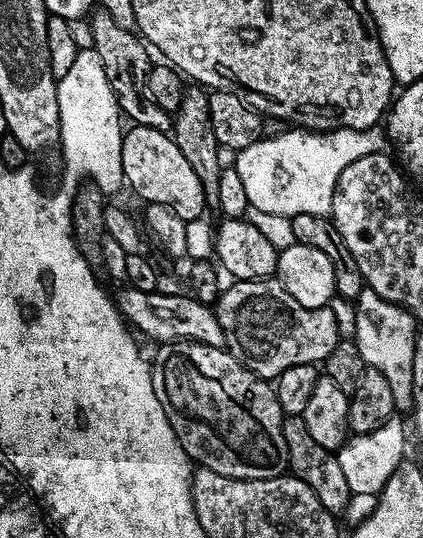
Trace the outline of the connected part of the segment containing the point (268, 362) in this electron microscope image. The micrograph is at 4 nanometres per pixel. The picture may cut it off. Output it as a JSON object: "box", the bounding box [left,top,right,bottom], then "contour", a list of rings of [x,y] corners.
{"box":[214,277,341,380],"contour":[[[271,277],[258,278],[252,281],[233,281],[233,286],[223,291],[214,303],[218,316],[218,324],[224,333],[224,345],[230,348],[230,353],[241,362],[244,367],[258,378],[274,380],[286,368],[294,368],[294,364],[320,364],[334,352],[336,345],[341,342],[339,326],[335,322],[334,312],[329,308],[311,310],[303,307],[298,300],[294,300],[280,281]]]}

